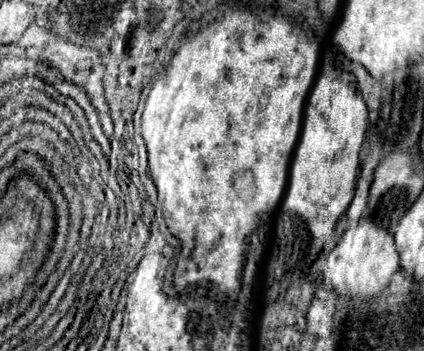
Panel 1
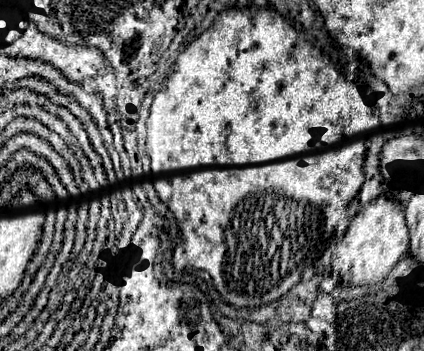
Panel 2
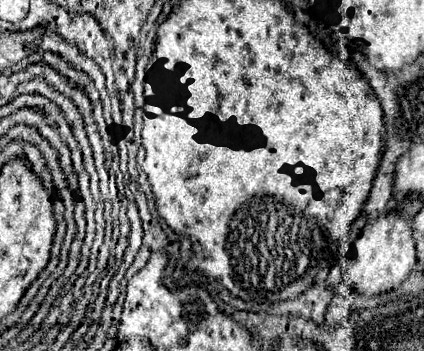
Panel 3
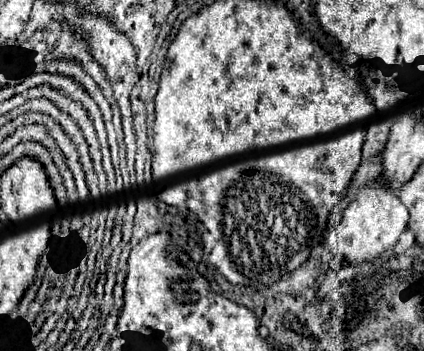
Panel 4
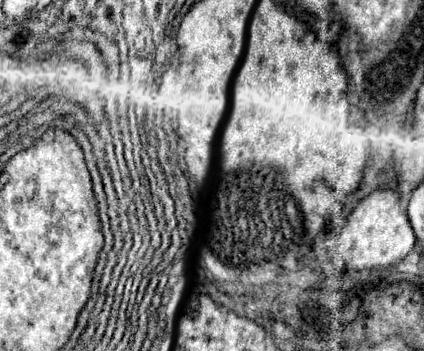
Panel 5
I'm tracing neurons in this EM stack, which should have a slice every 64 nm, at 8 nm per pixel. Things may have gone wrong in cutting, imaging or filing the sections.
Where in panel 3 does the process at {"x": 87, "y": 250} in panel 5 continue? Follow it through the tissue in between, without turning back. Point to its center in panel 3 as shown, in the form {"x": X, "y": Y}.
{"x": 2, "y": 245}

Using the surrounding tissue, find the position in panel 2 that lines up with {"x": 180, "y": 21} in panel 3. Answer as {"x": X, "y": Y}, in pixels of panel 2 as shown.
{"x": 202, "y": 42}

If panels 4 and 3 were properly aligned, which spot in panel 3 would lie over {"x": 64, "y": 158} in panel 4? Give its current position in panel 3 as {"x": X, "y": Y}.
{"x": 59, "y": 142}

